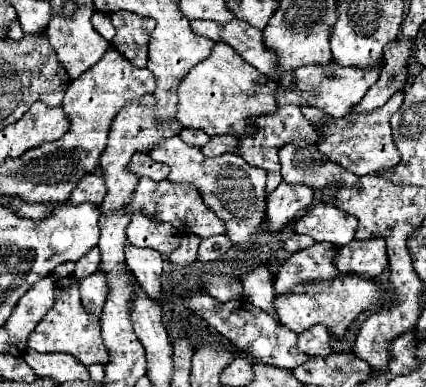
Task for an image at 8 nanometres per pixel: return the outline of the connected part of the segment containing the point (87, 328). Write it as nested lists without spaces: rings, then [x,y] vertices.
[[[73,277],[59,279],[55,283],[55,305],[53,309],[41,319],[41,323],[35,327],[35,331],[29,335],[27,341],[29,349],[35,349],[39,353],[69,353],[75,359],[79,359],[85,367],[101,363],[107,363],[107,347],[103,345],[101,339],[101,327],[99,319],[95,315],[85,313],[81,299],[79,299],[79,289],[77,281]]]

